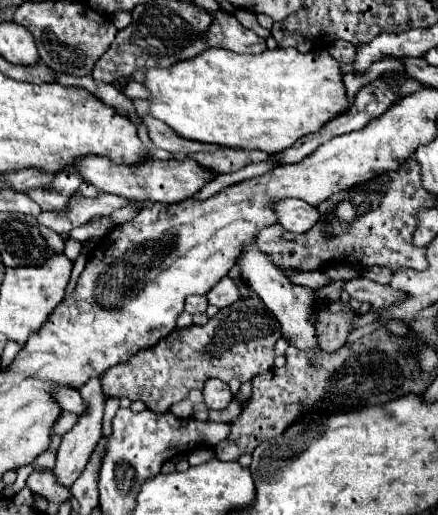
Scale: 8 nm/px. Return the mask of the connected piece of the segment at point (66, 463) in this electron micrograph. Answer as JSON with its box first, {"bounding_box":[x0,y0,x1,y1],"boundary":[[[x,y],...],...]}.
{"bounding_box":[54,377,106,487],"boundary":[[[100,377],[90,379],[78,391],[80,391],[82,399],[86,401],[86,413],[80,415],[76,425],[62,437],[62,443],[60,443],[60,449],[58,449],[58,457],[56,457],[56,465],[54,465],[54,473],[56,473],[58,483],[62,483],[66,487],[70,487],[80,477],[80,473],[84,471],[84,467],[86,467],[90,455],[94,453],[98,441],[102,439],[102,415],[104,415],[106,395],[104,395],[104,389],[100,385]]]}

